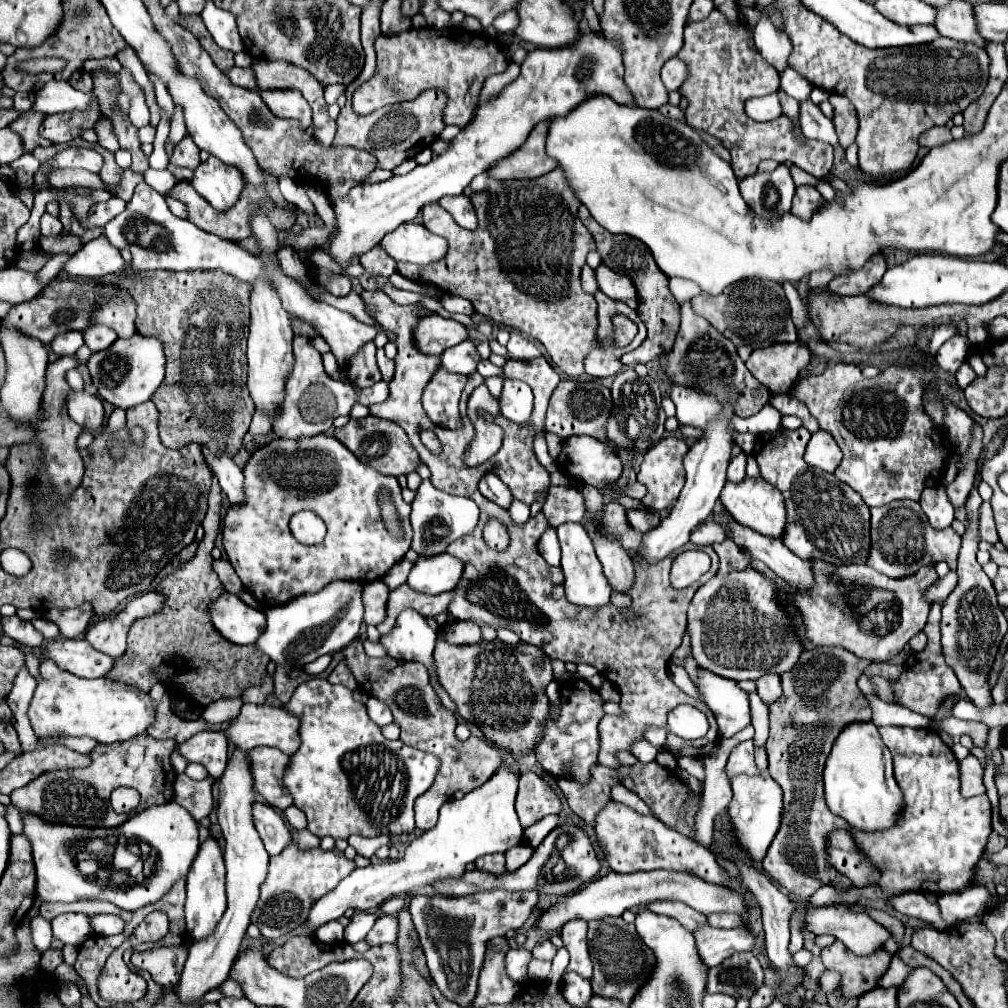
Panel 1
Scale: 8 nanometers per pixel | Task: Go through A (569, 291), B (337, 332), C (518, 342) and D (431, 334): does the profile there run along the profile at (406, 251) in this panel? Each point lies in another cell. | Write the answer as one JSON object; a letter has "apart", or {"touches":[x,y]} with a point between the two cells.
{"A":{"touches":[433,261]},"B":"apart","C":"apart","D":"apart"}

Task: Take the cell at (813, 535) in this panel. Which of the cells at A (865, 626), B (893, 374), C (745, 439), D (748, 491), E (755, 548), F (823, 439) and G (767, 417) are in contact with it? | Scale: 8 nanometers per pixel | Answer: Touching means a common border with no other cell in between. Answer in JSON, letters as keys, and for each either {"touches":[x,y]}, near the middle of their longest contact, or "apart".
{"A":{"touches":[835,564]},"B":{"touches":[852,489]},"C":{"touches":[753,445]},"D":{"touches":[783,501]},"E":{"touches":[792,551]},"F":{"touches":[813,465]},"G":{"touches":[769,432]}}

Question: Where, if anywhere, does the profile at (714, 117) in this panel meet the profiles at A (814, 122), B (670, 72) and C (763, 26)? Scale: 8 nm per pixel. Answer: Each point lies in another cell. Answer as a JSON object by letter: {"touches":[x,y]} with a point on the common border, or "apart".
{"A":{"touches":[817,140]},"B":{"touches":[688,70]},"C":{"touches":[761,53]}}

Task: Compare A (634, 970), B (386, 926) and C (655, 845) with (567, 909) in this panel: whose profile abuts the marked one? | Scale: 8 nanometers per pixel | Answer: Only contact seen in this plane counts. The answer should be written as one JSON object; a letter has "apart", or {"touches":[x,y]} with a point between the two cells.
{"A":{"touches":[604,917]},"B":"apart","C":{"touches":[676,871]}}

